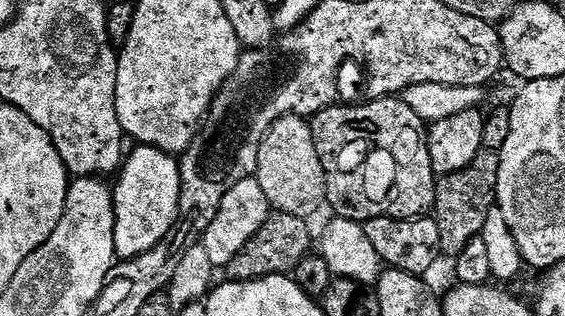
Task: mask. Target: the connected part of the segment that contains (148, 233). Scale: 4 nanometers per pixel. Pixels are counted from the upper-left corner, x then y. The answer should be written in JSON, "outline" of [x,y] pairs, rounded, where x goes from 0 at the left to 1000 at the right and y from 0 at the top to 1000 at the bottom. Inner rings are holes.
{"outline":[[[250,459],[221,494],[207,544],[202,608],[202,801],[211,823],[239,820],[262,801],[304,725],[319,649],[317,506],[294,478]]]}

